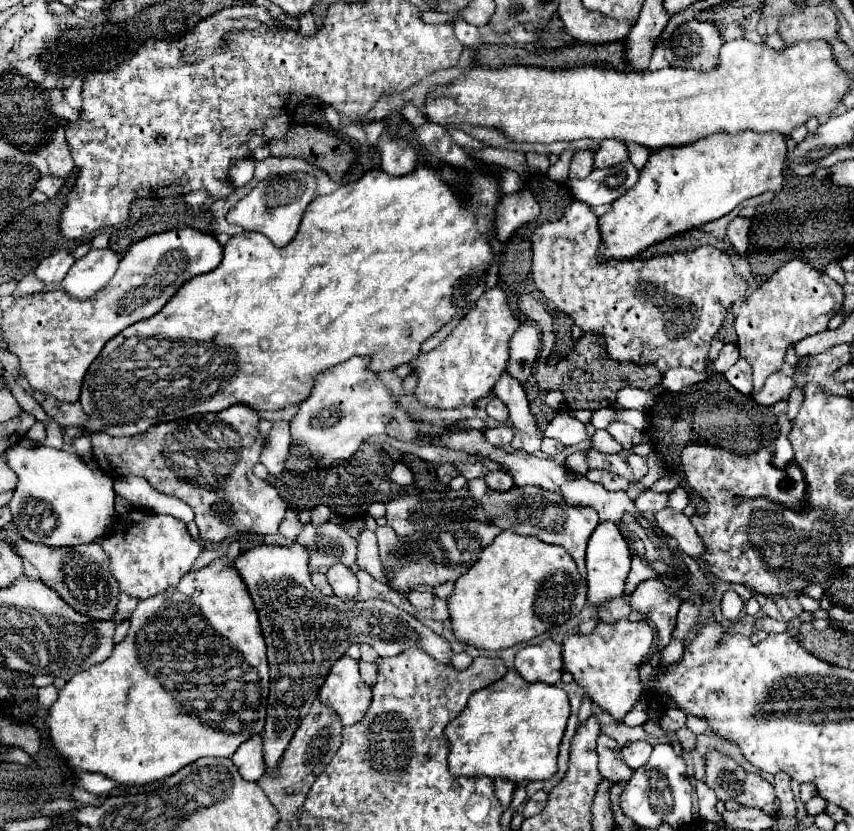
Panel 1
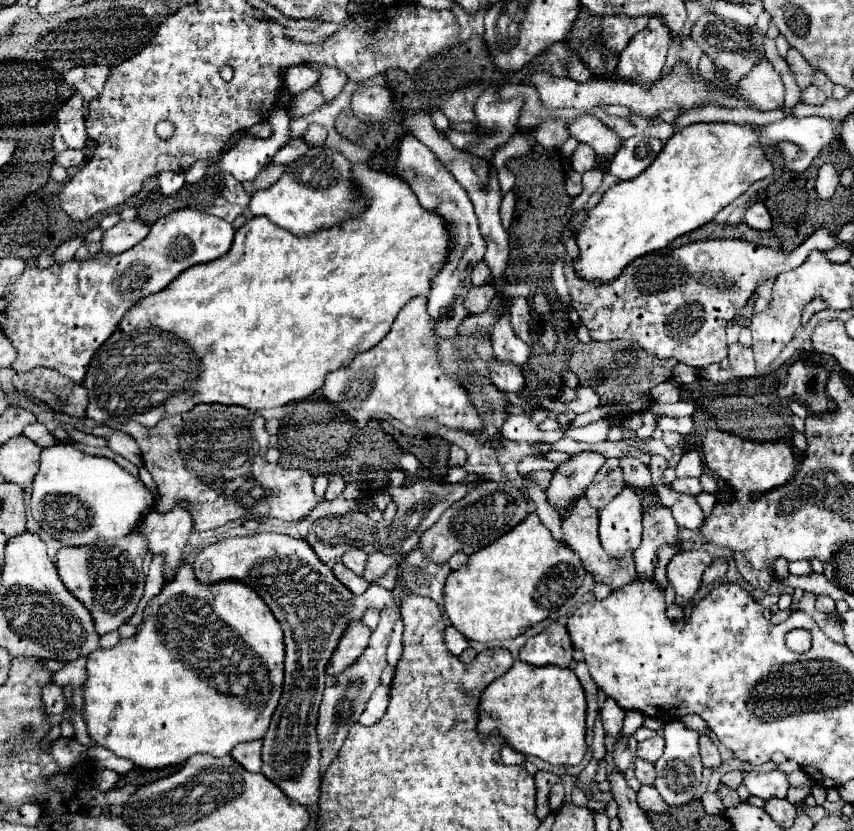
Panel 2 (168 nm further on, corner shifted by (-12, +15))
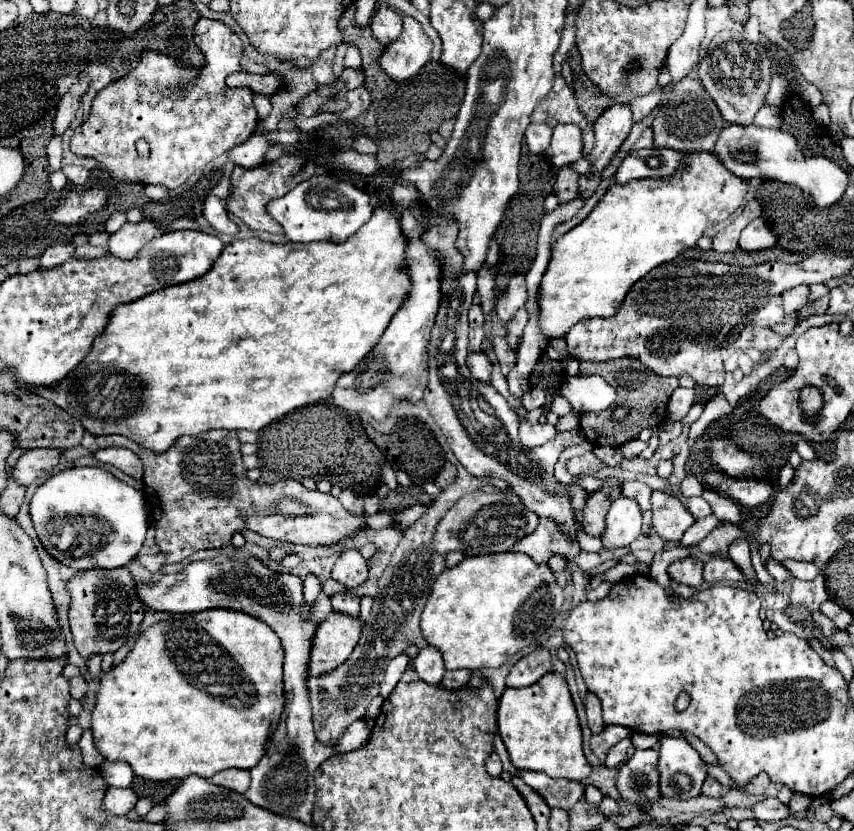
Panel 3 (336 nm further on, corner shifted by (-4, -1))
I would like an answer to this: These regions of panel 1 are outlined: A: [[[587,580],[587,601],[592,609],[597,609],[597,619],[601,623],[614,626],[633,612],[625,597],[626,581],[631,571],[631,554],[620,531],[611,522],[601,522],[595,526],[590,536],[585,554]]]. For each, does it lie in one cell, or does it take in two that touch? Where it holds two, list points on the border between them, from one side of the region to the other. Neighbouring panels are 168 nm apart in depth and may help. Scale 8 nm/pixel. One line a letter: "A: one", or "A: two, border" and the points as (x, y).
A: two, border (624, 596), (606, 602), (598, 610)

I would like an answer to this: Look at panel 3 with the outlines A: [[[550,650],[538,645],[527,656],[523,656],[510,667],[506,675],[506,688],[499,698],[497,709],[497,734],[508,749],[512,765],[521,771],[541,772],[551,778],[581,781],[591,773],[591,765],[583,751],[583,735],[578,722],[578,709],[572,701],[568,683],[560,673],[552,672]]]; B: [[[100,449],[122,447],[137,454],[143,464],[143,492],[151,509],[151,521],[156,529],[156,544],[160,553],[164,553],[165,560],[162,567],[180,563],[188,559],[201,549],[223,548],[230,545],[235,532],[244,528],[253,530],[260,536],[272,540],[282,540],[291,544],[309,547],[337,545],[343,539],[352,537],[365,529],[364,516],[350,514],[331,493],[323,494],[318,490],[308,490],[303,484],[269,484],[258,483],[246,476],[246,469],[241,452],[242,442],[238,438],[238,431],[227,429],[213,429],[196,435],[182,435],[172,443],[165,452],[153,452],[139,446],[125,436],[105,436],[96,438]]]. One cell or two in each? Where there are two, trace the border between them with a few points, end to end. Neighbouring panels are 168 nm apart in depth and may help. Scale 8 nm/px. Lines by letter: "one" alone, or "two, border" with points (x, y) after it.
A: two, border (551, 672), (549, 671), (529, 686), (507, 687)
B: one

